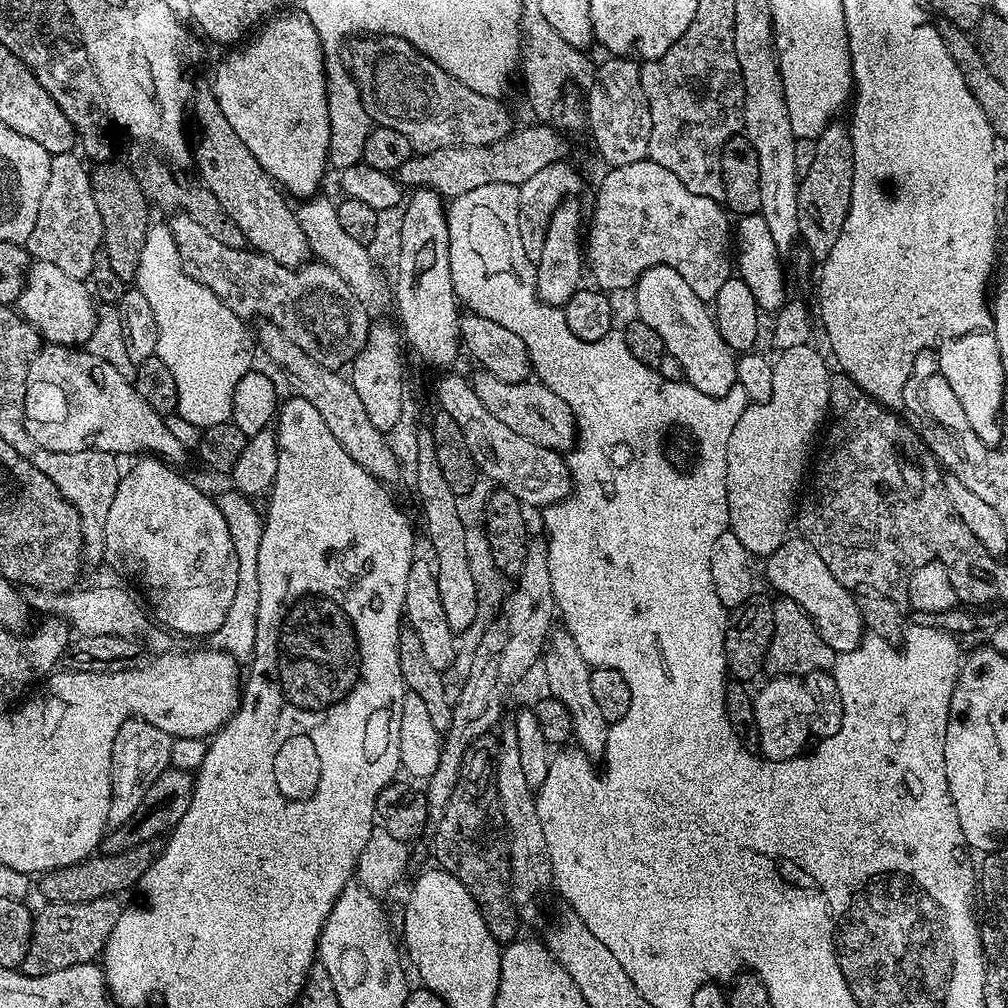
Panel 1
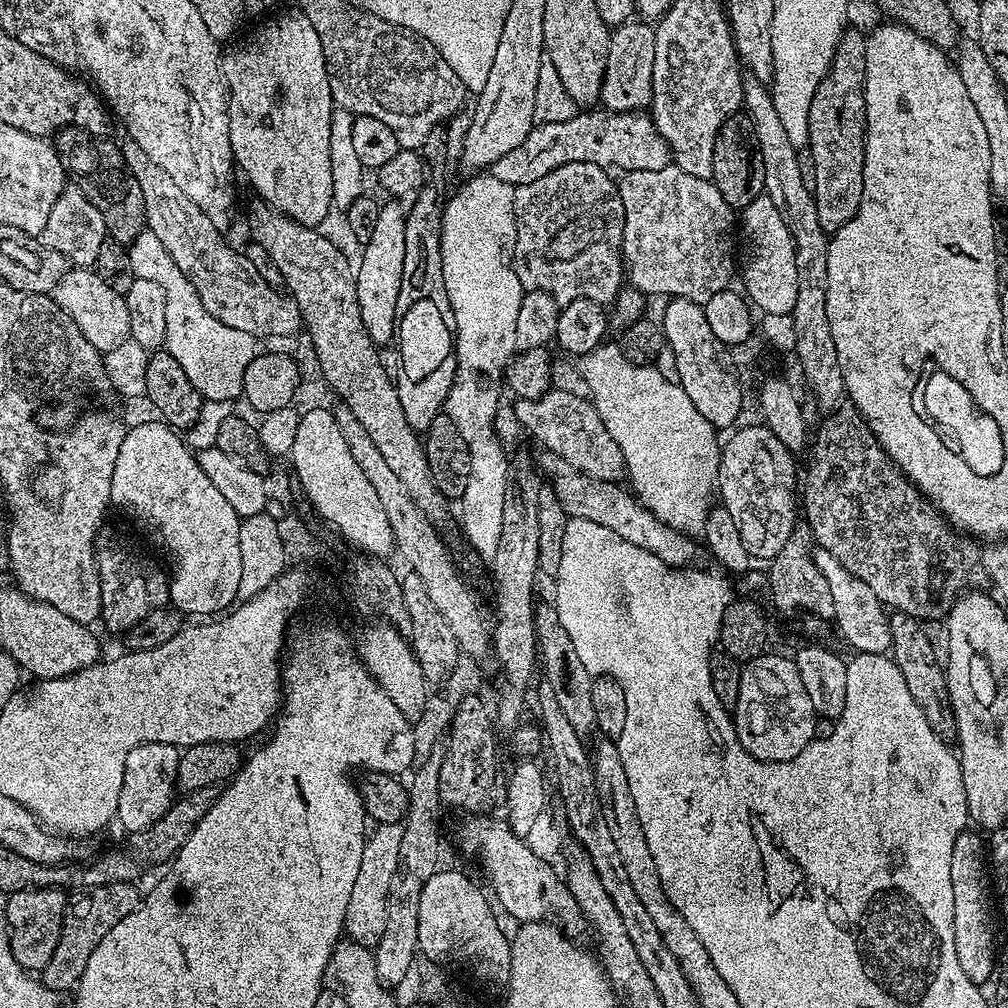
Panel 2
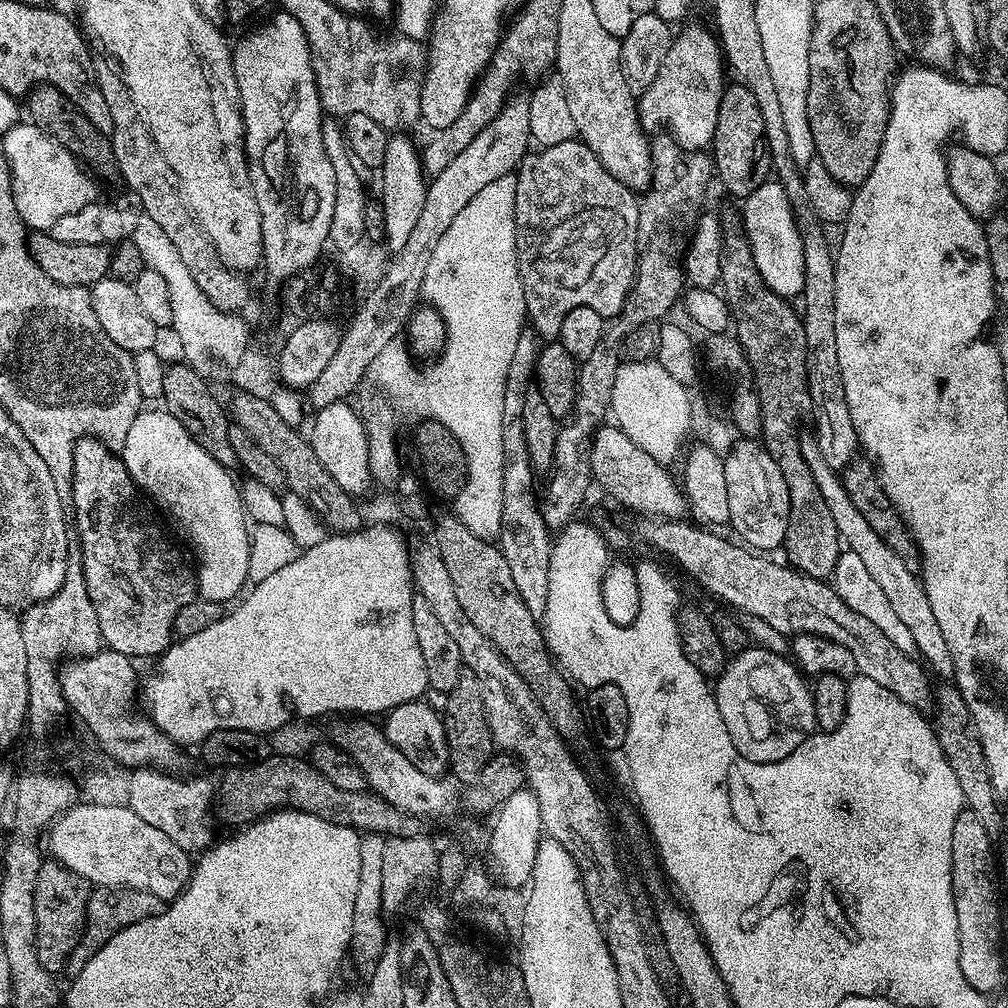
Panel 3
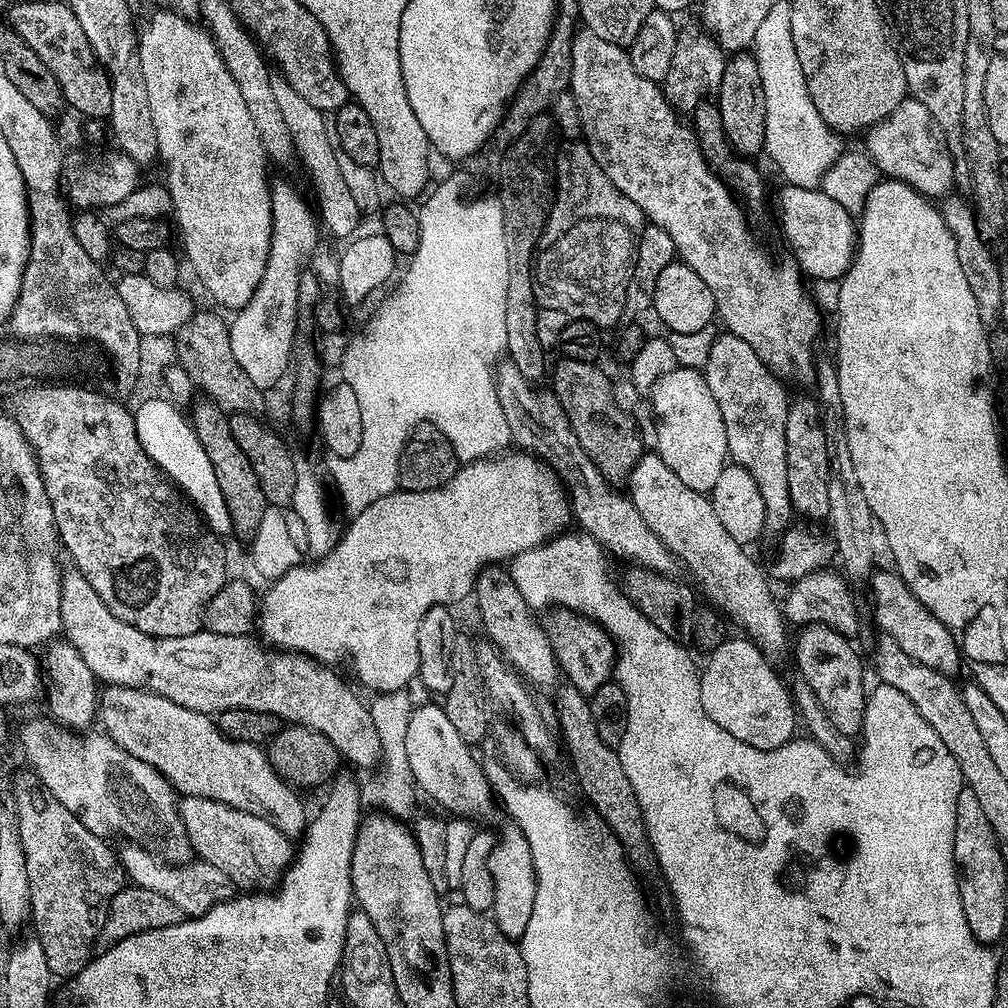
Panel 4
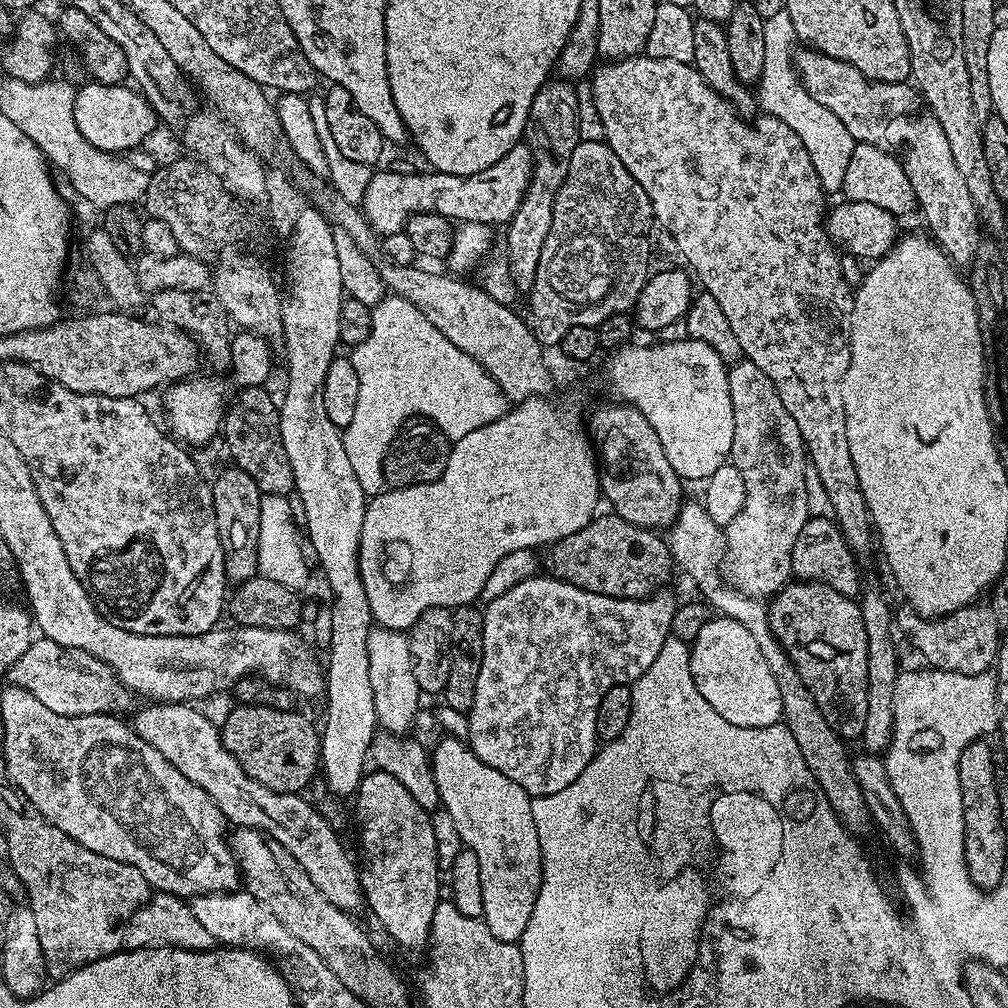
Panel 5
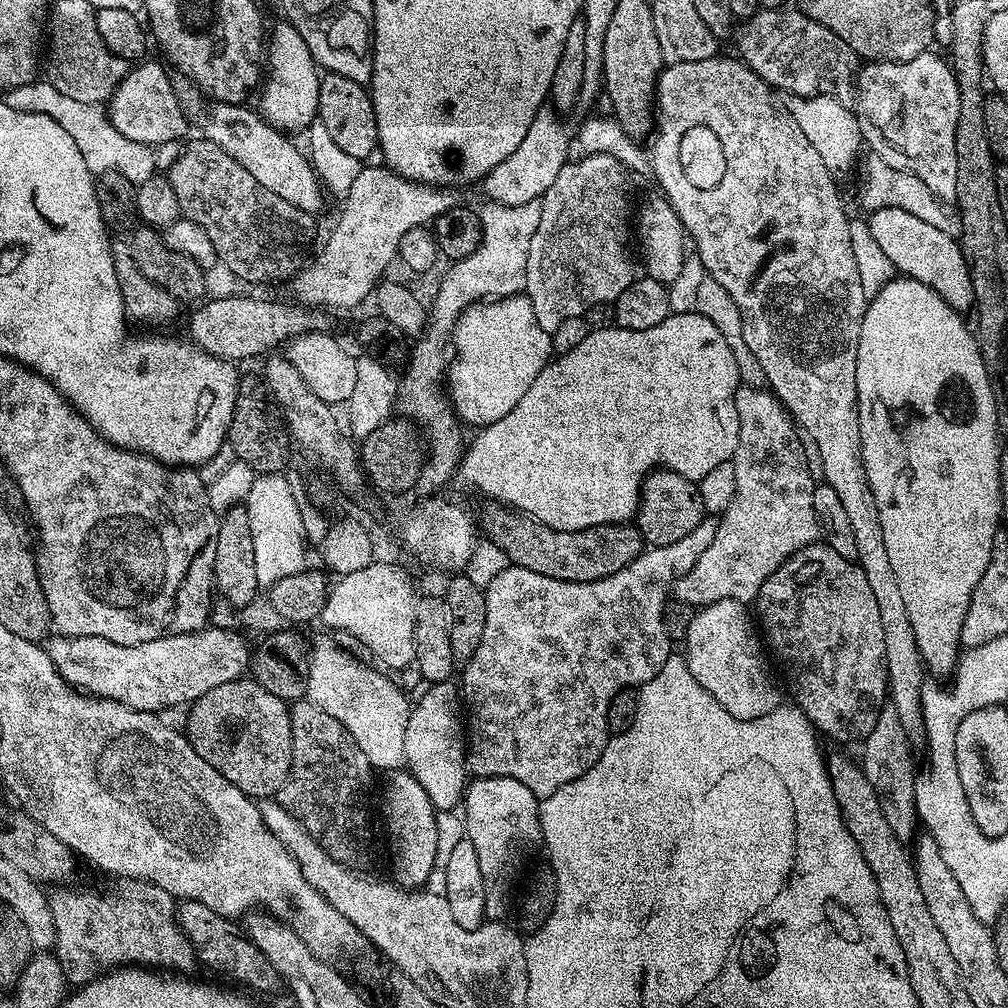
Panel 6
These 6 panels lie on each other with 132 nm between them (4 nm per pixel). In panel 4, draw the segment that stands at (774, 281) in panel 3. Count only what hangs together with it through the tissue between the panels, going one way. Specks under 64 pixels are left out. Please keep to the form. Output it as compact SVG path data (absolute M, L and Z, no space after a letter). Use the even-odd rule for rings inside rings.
M793 184L781 187L776 208L780 211L780 228L788 243L791 259L800 265L805 277L839 281L848 273L858 247L858 224L853 213L815 188L799 188Z

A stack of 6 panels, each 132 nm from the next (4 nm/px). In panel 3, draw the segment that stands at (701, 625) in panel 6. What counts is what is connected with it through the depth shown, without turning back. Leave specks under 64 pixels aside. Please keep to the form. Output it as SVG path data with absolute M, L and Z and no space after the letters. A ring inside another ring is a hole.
M749 646L737 652L725 663L723 672L714 680L714 695L718 702L718 714L726 722L726 730L742 754L750 762L769 764L794 754L807 736L817 731L812 688L791 659L778 652L771 652L759 646Z

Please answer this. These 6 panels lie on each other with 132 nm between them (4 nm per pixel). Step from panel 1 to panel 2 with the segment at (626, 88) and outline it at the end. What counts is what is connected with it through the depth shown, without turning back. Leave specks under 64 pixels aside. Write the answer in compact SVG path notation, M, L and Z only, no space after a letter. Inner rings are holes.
M633 18L621 24L608 37L606 74L600 87L599 103L609 113L644 110L652 102L652 79L654 78L654 42L656 29L651 23Z

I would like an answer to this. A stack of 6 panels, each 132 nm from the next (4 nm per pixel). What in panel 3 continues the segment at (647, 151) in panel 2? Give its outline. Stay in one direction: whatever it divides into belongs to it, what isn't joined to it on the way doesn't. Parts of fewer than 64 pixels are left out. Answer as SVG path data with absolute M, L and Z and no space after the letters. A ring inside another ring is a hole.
M688 28L672 41L658 75L638 96L640 126L652 134L665 124L678 147L685 153L696 154L699 148L707 149L712 143L714 126L718 122L718 106L726 87L726 61L719 39L704 28Z

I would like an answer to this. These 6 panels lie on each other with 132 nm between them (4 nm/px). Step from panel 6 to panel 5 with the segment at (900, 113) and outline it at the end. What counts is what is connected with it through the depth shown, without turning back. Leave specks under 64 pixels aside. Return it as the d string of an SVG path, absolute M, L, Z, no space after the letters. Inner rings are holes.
M925 114L917 122L912 145L908 153L902 156L902 163L916 195L919 211L924 211L924 220L929 228L927 231L932 239L943 248L945 256L953 265L971 265L982 239L980 216L976 213L974 198L970 198L970 190L966 190L966 178L962 178L954 162L954 154L950 152L946 130L942 130L935 116Z

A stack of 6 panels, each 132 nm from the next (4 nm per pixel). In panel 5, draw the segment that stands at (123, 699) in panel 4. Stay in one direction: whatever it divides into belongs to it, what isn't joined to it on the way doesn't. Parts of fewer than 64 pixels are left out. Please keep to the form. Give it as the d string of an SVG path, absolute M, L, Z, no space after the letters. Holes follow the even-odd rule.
M148 702L145 708L135 709L136 717L130 720L132 729L154 746L162 758L174 765L190 782L202 786L210 798L222 810L225 821L229 825L241 828L257 828L270 838L282 842L294 858L298 858L298 866L310 874L310 882L334 902L342 911L356 914L359 908L365 907L364 892L360 888L360 874L357 861L352 861L344 853L340 840L328 820L312 804L307 804L303 795L294 792L275 792L262 782L250 778L242 770L238 758L226 750L224 739L220 736L220 728L212 725L208 716L199 712L199 707L191 703L173 704L171 702Z

